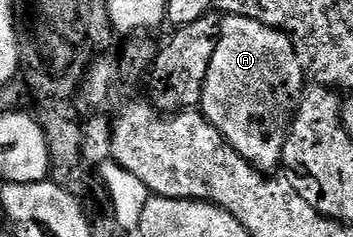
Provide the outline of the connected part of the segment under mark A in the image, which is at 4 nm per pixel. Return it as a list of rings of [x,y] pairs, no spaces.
[[[229,16],[221,23],[221,35],[216,43],[211,64],[207,68],[207,80],[203,84],[203,96],[199,107],[201,113],[246,158],[253,160],[265,154],[267,161],[280,163],[285,138],[289,135],[289,125],[297,113],[301,92],[307,85],[305,73],[299,64],[299,56],[291,40],[281,30],[271,28],[259,20]]]

